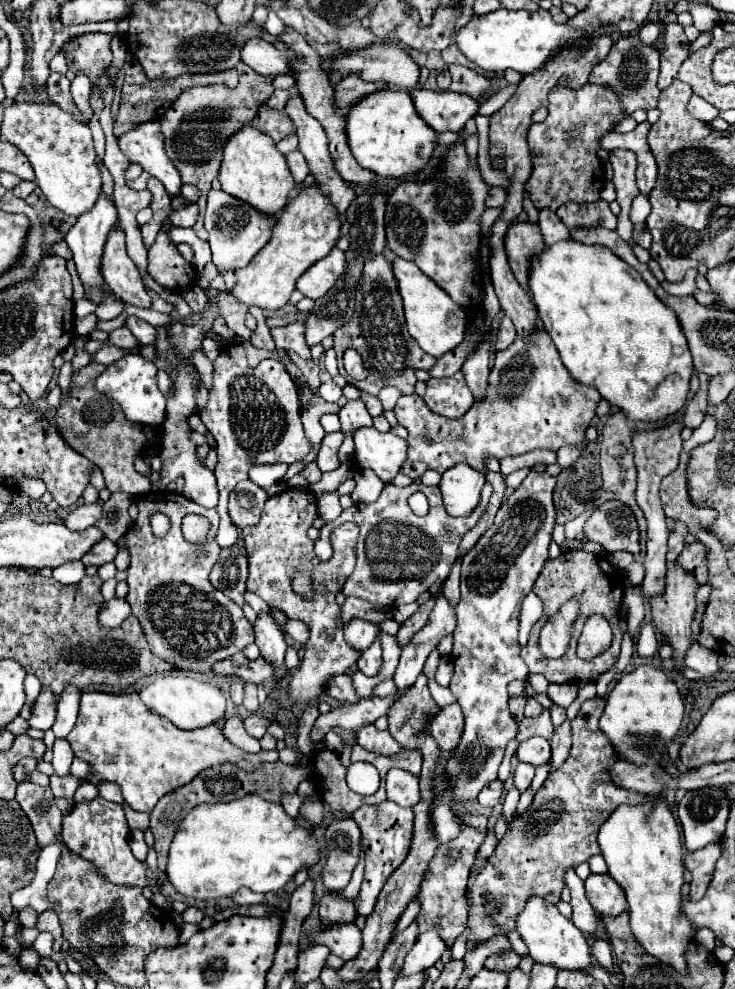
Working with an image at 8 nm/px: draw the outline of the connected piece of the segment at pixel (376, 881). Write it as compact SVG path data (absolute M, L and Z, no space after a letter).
M390 800L376 804L376 806L360 806L352 818L356 820L356 824L362 830L364 836L364 848L366 848L366 872L364 872L364 882L362 882L362 890L358 894L360 904L358 906L358 914L368 916L374 910L376 898L386 882L386 878L402 864L402 860L408 854L410 848L410 838L412 838L412 824L414 824L414 812L412 808L402 808Z

